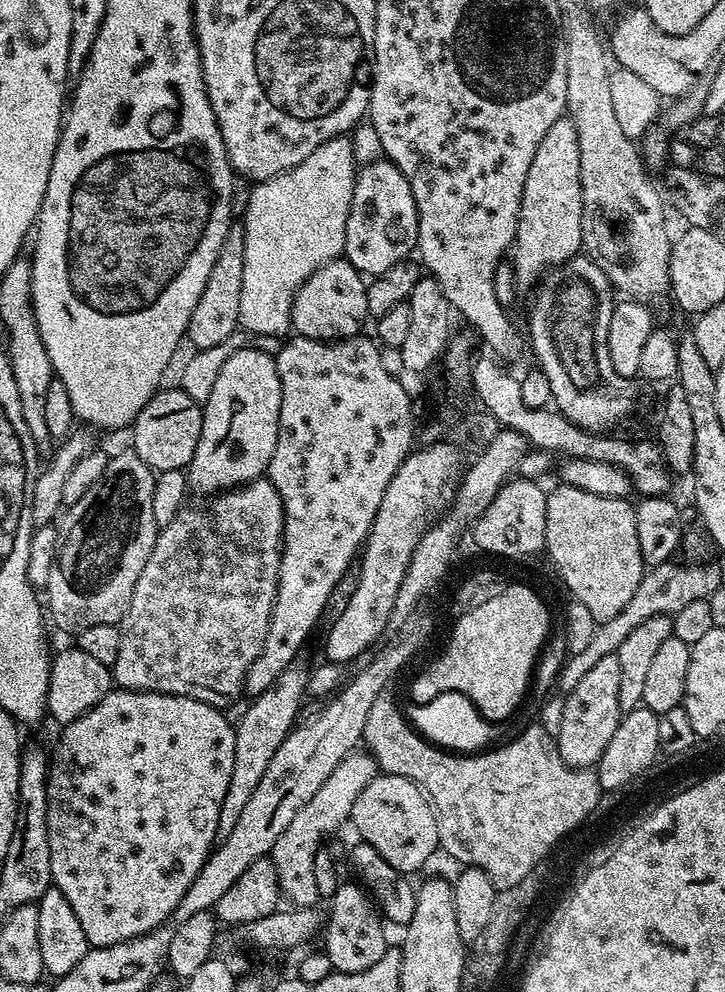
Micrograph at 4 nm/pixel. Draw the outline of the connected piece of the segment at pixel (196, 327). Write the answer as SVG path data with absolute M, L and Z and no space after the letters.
M233 226L226 234L226 242L222 242L222 250L218 254L218 262L214 262L214 270L210 270L210 278L206 278L206 290L202 290L202 298L198 298L194 314L190 314L186 340L193 344L193 349L218 346L218 342L226 342L226 338L237 335L240 328L238 302L242 302L242 254L245 252L244 229Z

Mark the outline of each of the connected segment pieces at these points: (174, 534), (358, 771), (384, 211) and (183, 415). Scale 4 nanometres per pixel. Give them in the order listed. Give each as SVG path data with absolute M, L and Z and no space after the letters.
M267 478L251 480L250 483L242 484L239 488L217 492L201 500L204 500L201 504L189 503L181 508L174 522L159 529L154 542L154 550L150 550L150 558L146 558L146 567L143 568L142 574L138 574L138 582L134 582L134 594L130 594L130 606L118 625L120 630L118 658L110 667L117 688L135 692L161 692L185 696L194 698L198 702L213 704L216 708L224 710L227 709L227 704L234 703L239 696L242 696L246 674L266 642L266 634L272 621L272 607L278 590L280 550L284 547L284 507L278 490L274 490L274 486Z
M367 750L351 752L349 756L342 758L342 762L338 762L338 766L334 766L330 778L322 782L322 790L318 790L318 794L314 794L314 798L310 798L310 802L306 802L306 806L302 806L298 814L294 814L282 838L274 842L270 859L272 865L276 867L283 899L288 900L289 905L310 908L321 899L318 886L314 886L314 858L322 851L323 844L320 843L331 832L336 832L343 824L349 823L354 802L358 802L358 794L362 794L362 790L366 790L366 786L377 775L376 759L371 752Z
M379 158L373 164L359 169L354 182L354 194L350 202L350 214L346 218L346 242L342 253L343 259L348 260L365 277L371 278L390 270L398 262L409 259L417 251L418 210L414 202L414 194L410 190L410 182L394 166L391 160Z
M166 388L157 391L156 395L150 398L150 402L142 406L142 410L130 425L131 451L136 452L138 458L142 458L142 462L146 462L146 466L150 466L155 473L187 469L202 434L203 407L197 400L190 398L190 394L186 394L183 388Z

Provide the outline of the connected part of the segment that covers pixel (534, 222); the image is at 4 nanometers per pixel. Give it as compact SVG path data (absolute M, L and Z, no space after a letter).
M562 118L538 142L534 162L526 173L520 217L516 220L514 251L510 256L517 289L535 289L549 270L566 263L581 251L582 182L579 180L578 133L574 122Z

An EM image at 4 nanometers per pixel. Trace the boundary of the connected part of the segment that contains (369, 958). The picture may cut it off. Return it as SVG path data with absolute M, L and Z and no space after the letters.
M351 882L341 883L340 888L330 897L332 904L332 913L329 911L326 916L326 927L322 932L322 950L330 958L333 969L337 972L361 972L390 947L390 940L384 937L384 928L381 913L374 903L373 897L365 891L359 883Z

